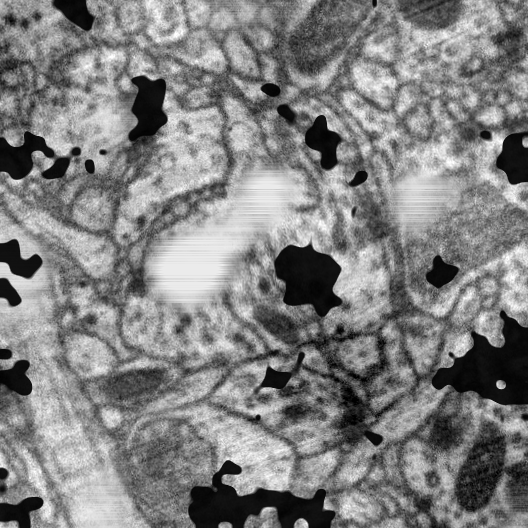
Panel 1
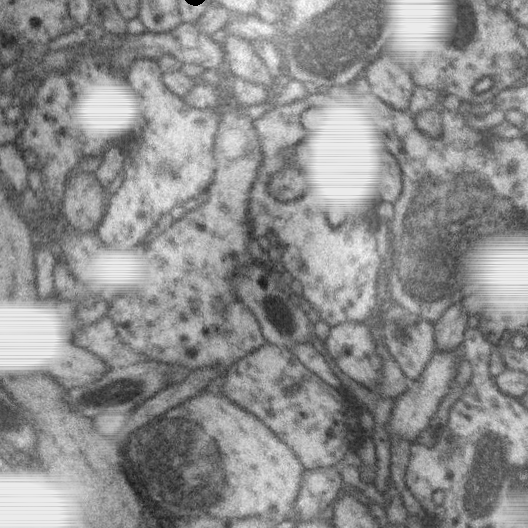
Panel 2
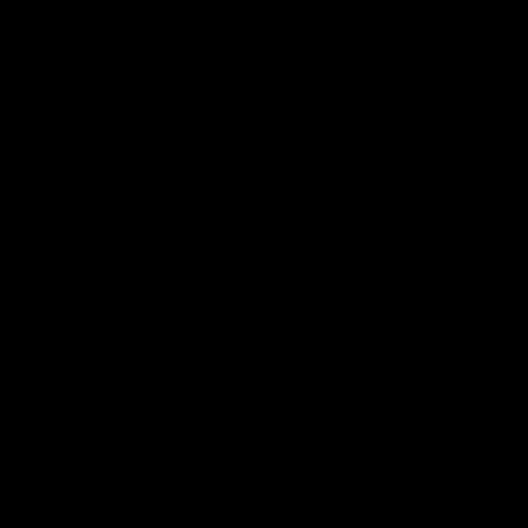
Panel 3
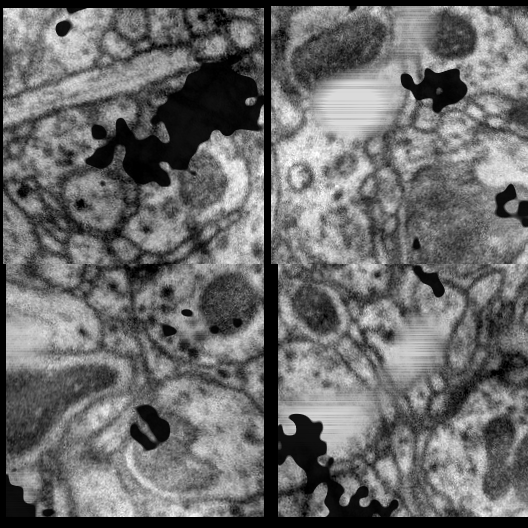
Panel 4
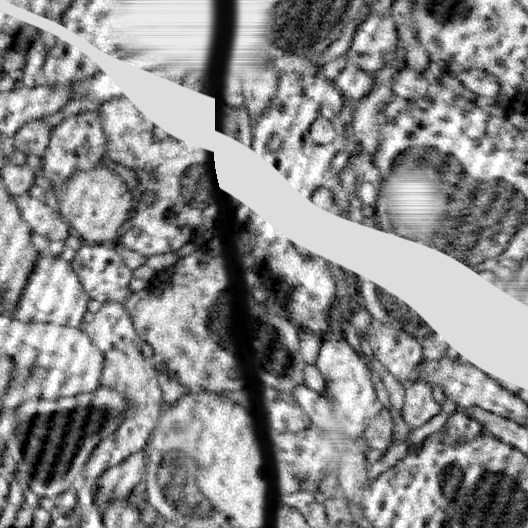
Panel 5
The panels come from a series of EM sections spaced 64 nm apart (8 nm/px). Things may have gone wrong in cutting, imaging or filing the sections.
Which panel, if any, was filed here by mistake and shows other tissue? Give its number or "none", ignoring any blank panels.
none

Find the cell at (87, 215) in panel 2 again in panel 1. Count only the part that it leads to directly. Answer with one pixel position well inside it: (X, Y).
(92, 207)

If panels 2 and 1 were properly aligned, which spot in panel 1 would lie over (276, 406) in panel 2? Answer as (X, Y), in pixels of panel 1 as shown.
(276, 407)

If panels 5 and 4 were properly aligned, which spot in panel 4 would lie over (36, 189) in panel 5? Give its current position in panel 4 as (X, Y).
(26, 181)

